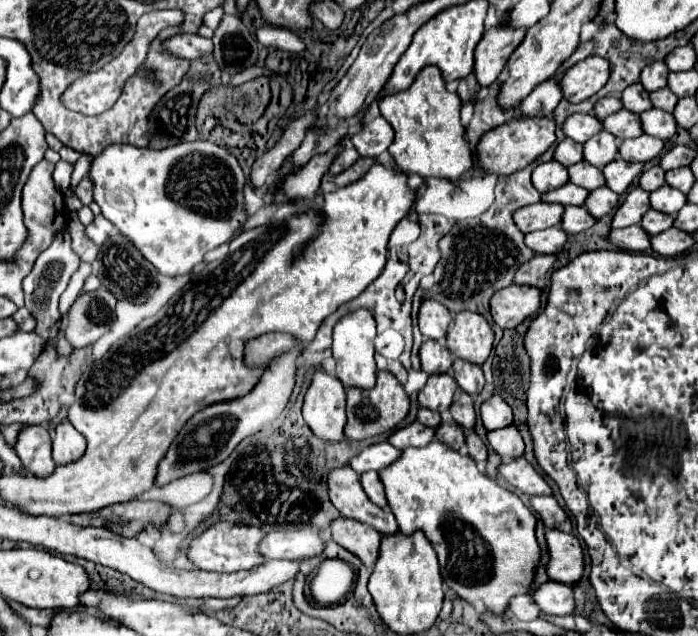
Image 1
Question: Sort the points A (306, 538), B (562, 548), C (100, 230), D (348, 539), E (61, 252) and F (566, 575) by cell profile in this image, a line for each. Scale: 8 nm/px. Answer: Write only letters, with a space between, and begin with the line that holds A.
A
B F
C
D
E

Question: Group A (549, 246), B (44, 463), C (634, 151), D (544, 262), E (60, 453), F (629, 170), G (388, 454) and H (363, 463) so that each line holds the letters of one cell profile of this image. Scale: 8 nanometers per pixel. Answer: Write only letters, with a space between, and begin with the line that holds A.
A
B
C
D
E
F
G H

